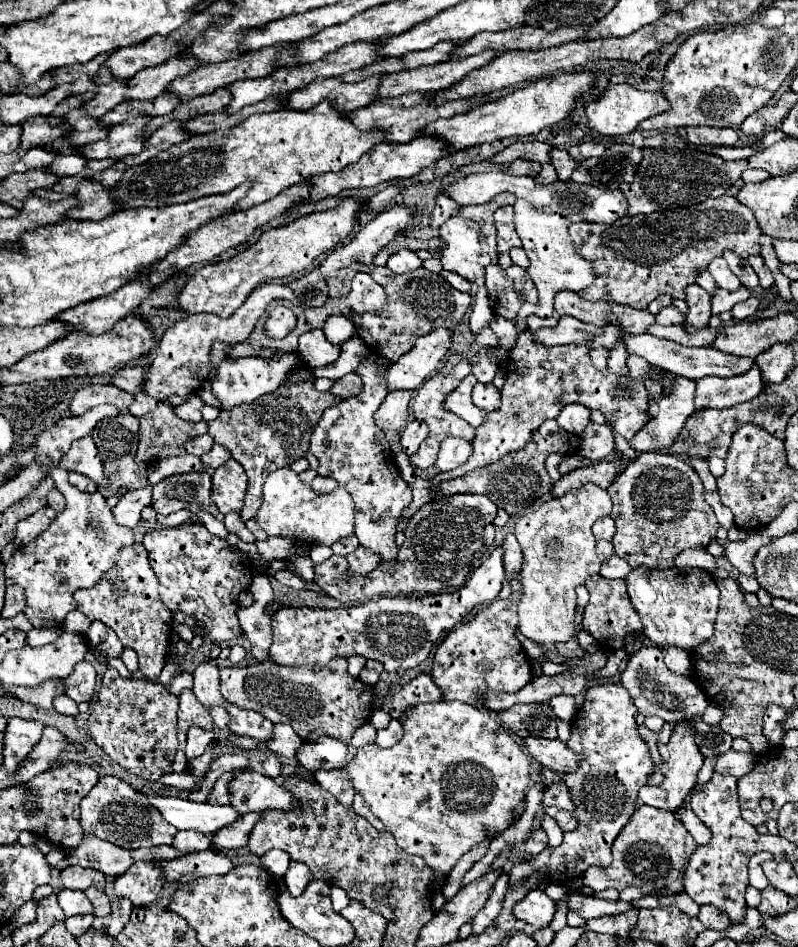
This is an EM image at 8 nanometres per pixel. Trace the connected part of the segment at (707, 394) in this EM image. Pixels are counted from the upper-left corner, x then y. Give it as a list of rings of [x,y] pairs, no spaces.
[[[753,365],[743,375],[729,377],[729,379],[721,379],[721,377],[699,379],[697,391],[695,391],[695,407],[725,409],[743,401],[751,401],[761,393],[761,387],[763,383],[761,383],[761,373],[757,371],[757,365]]]

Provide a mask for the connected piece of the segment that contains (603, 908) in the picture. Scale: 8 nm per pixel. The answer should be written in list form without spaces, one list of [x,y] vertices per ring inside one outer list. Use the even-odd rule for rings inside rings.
[[[569,891],[569,909],[579,913],[583,919],[597,919],[597,917],[611,917],[611,915],[627,913],[635,909],[635,905],[627,901],[605,901],[597,897],[585,897],[575,891]]]

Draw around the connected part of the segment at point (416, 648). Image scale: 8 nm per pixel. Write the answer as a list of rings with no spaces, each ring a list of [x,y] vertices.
[[[499,545],[489,559],[477,567],[471,579],[453,593],[437,593],[437,595],[423,595],[423,597],[385,597],[377,601],[369,601],[363,605],[355,605],[349,609],[309,609],[309,607],[283,607],[273,615],[273,645],[269,649],[269,661],[277,665],[289,667],[309,667],[313,671],[321,671],[337,657],[351,657],[361,655],[367,659],[377,659],[385,665],[385,671],[397,673],[399,669],[413,669],[423,663],[433,645],[455,625],[465,621],[467,613],[475,605],[489,605],[497,599],[501,585],[503,585],[503,547]]]

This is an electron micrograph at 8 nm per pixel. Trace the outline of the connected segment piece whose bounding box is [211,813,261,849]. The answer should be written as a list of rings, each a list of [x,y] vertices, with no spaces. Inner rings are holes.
[[[247,813],[237,823],[233,823],[233,827],[225,827],[225,829],[217,831],[213,835],[211,847],[237,849],[237,847],[247,845],[247,837],[249,837],[249,833],[251,833],[251,829],[253,829],[253,825],[257,823],[259,817],[261,817],[261,813]]]

